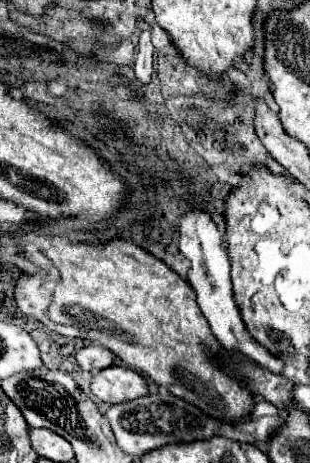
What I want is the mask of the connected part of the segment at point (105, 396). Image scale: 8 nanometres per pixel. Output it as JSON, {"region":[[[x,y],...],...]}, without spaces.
{"region":[[[110,366],[94,374],[92,394],[108,404],[130,402],[148,394],[148,382],[140,372],[124,366]]]}

